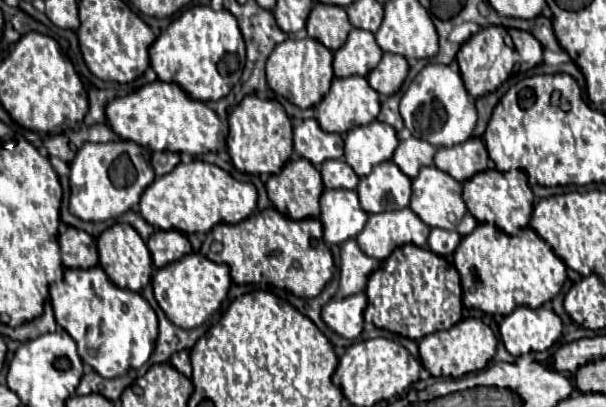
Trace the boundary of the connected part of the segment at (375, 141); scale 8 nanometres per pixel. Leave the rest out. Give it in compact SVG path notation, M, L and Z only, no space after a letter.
M371 121L367 125L353 127L345 137L345 161L359 177L367 177L371 169L383 161L389 161L399 145L397 133L391 125Z

